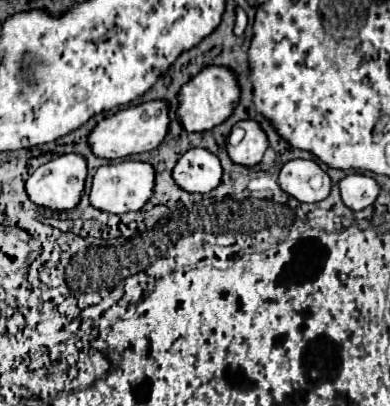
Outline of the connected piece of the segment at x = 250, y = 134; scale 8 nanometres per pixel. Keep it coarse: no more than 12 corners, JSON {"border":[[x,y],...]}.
{"border":[[253,119],[239,121],[245,129],[239,145],[227,145],[233,163],[261,163],[269,147],[267,133]]}

